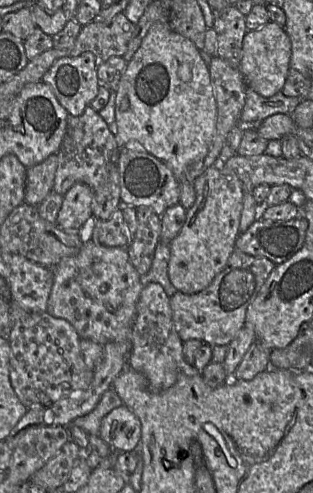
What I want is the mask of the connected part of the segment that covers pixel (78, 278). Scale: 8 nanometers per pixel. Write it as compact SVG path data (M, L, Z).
M86 237L76 255L62 259L53 268L53 277L48 314L67 320L80 338L100 345L130 342L136 304L145 282L131 263L127 247L107 247Z

